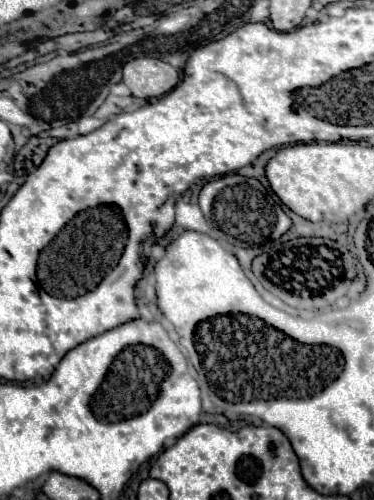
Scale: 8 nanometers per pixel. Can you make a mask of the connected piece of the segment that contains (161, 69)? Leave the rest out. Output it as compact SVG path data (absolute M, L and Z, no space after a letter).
M139 57L123 67L123 83L131 89L133 97L149 99L171 91L179 81L179 73L165 61Z

